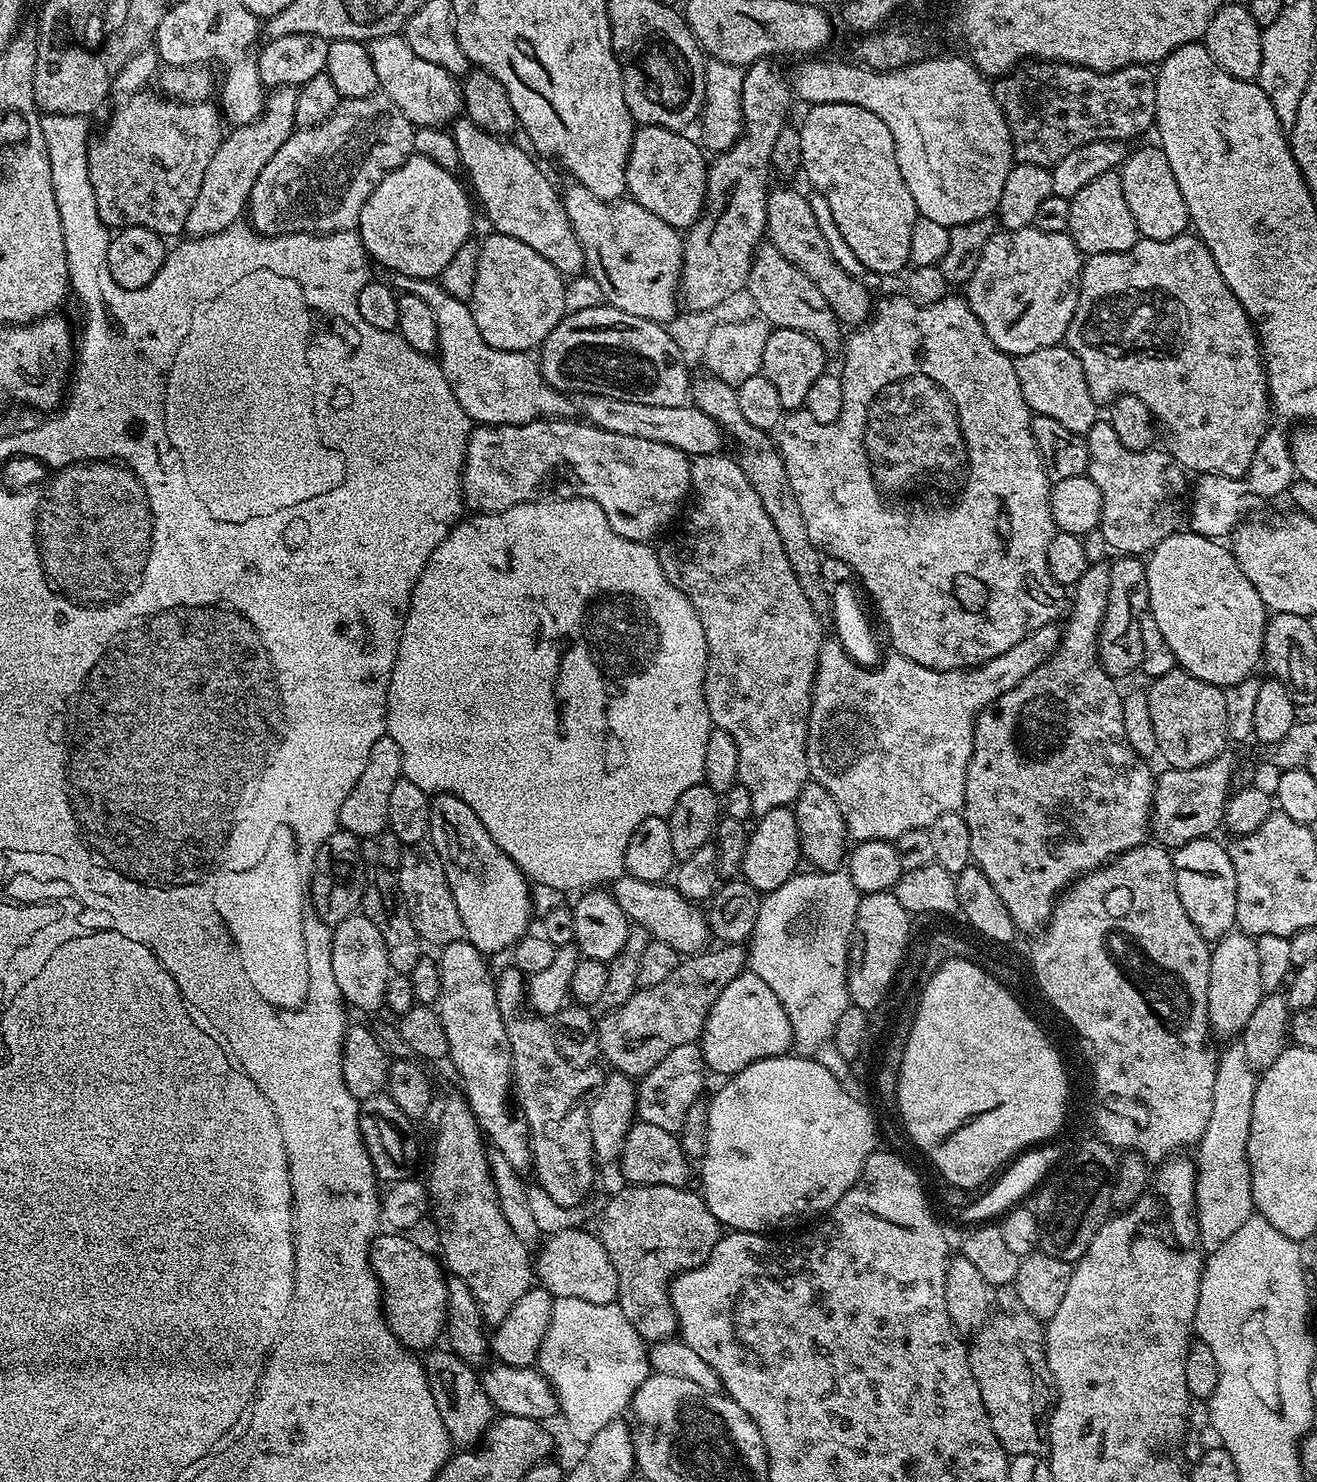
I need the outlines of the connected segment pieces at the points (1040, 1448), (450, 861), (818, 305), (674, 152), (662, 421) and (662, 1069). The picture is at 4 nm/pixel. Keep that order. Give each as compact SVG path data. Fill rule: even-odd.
M1023 1310L1004 1312L1000 1324L995 1328L992 1322L984 1324L975 1333L976 1348L968 1348L970 1370L978 1382L986 1414L994 1426L994 1434L1009 1457L1039 1456L1048 1450L1048 1417L1054 1404L1054 1385L1048 1374L1048 1353L1046 1351L1046 1328L1041 1321Z
M457 796L431 797L428 836L442 858L468 943L485 954L507 953L525 937L528 923L534 920L530 881L524 871L490 838L478 814Z
M764 242L757 248L756 257L752 259L750 266L746 292L747 295L752 295L752 300L756 303L757 310L760 311L757 313L767 320L772 328L789 328L810 334L826 350L841 347L842 336L840 340L840 331L842 331L842 325L830 310L826 298L822 298L822 290L818 290L818 286L814 286L814 282L810 282L810 278L806 278L806 274L802 274L802 270L798 270L798 266L786 262L786 258L782 258L782 254L778 254L778 250L772 243Z
M640 126L635 129L632 149L628 155L626 178L627 195L650 214L658 214L677 230L687 230L704 210L704 195L708 189L709 165L704 164L701 145L687 140L687 135L672 132L669 128Z
M577 393L573 397L573 405L578 412L582 412L583 416L589 423L597 428L604 429L610 433L626 434L627 437L644 438L647 441L662 442L664 445L678 450L682 450L687 456L701 456L702 454L714 454L723 449L726 436L714 419L704 414L693 404L687 404L682 407L662 407L662 406L645 406L636 402L623 402L621 399L610 398L606 395L590 395L588 393Z
M699 1043L677 1046L662 1058L652 1070L639 1077L636 1089L636 1108L643 1123L659 1126L673 1134L679 1133L690 1108L701 1099L700 1091L706 1088L704 1049Z

